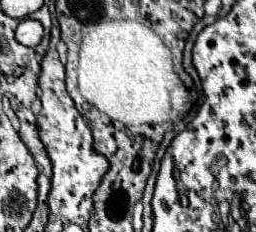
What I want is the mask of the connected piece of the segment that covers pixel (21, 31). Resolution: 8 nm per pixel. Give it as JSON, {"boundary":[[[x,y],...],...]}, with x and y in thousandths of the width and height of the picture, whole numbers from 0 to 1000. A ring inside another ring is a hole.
{"boundary":[[[94,82],[63,116],[63,168],[102,203],[141,203],[172,151],[172,116],[133,82]]]}

